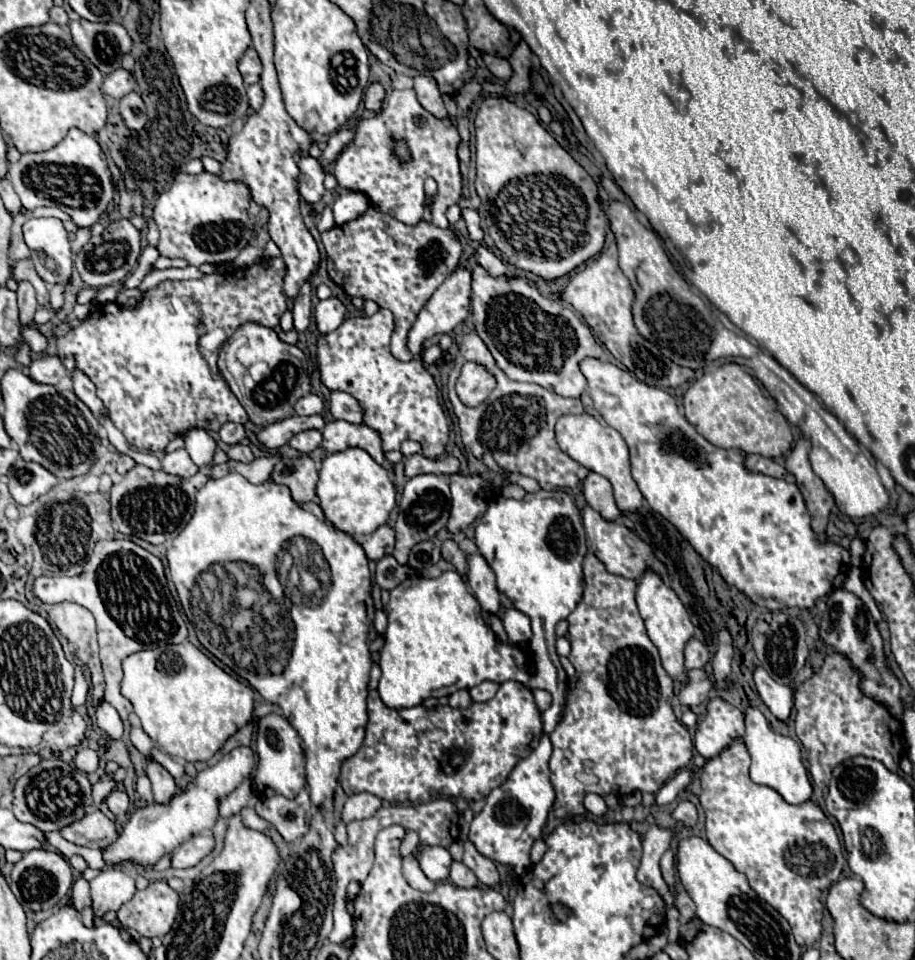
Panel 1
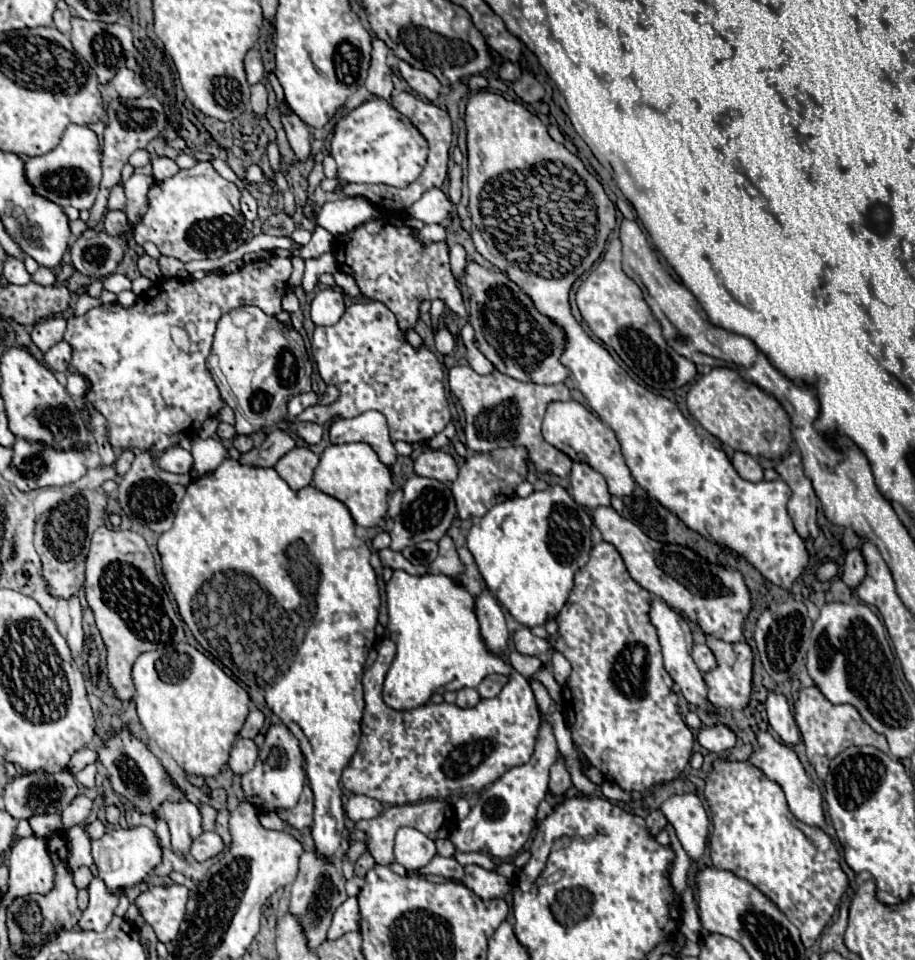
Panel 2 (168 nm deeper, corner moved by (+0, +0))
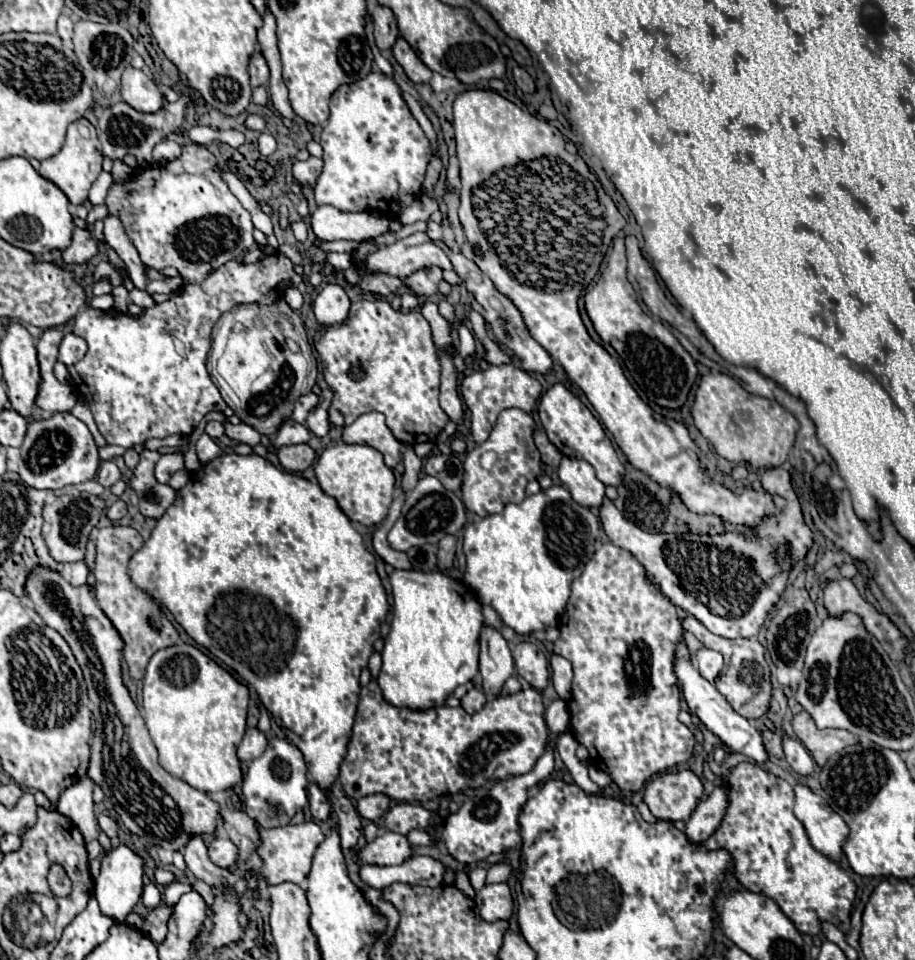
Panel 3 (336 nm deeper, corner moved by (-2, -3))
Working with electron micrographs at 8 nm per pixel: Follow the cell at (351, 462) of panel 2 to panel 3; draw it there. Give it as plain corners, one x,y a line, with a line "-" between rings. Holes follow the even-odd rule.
338,442
320,454
314,464
314,472
320,488
328,496
336,498
350,520
356,520
364,526
376,526
386,518
388,506
394,498
394,474
384,464
382,454
372,446

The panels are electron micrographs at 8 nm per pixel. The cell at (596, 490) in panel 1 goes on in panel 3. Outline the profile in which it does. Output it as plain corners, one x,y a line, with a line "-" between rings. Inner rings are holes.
564,456
558,468
558,476
580,506
602,506
606,486
596,478
594,468
588,462

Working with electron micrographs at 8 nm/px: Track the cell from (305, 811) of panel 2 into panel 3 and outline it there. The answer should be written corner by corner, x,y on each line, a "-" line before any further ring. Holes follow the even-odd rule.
310,782
308,784
308,802
310,802
310,814
312,818
320,824
324,820
328,820
330,816
330,804
328,804
328,798
326,794
318,788
318,784

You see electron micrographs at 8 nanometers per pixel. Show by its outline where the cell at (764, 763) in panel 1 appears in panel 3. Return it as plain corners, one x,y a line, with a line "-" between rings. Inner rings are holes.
794,784
794,796
796,796
796,800
794,800
794,816
804,824
812,846
814,846
818,852
826,854
828,858
840,860
842,844
844,844
844,840
846,840
846,836
848,836
848,826
846,826
846,822
824,802
822,796
814,794
806,784

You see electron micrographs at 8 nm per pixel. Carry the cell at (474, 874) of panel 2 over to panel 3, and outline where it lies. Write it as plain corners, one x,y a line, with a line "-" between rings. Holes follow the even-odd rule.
486,884
474,898
480,908
480,914
486,922
494,922
498,918
508,920
512,914
512,894
508,884

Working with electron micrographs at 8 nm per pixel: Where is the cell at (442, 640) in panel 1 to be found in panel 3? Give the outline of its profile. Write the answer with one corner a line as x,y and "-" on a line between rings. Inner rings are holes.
394,570
390,584
394,598
394,616
390,632
384,640
382,670
378,676
384,700
392,706
404,706
412,710
442,706
446,696
450,696
456,686
474,680
474,676
478,674
478,634
484,624
480,602
464,582
452,580
442,572

